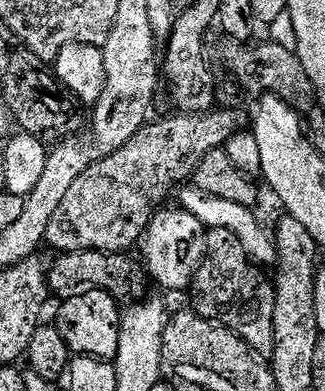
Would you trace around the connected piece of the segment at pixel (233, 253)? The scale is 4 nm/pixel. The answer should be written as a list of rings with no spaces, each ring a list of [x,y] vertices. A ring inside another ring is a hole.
[[[227,228],[208,230],[202,242],[204,259],[192,277],[191,309],[201,318],[209,318],[234,331],[258,356],[274,352],[274,296],[275,285],[263,269],[251,261],[242,248],[242,240]],[[264,273],[264,274],[263,274]]]

